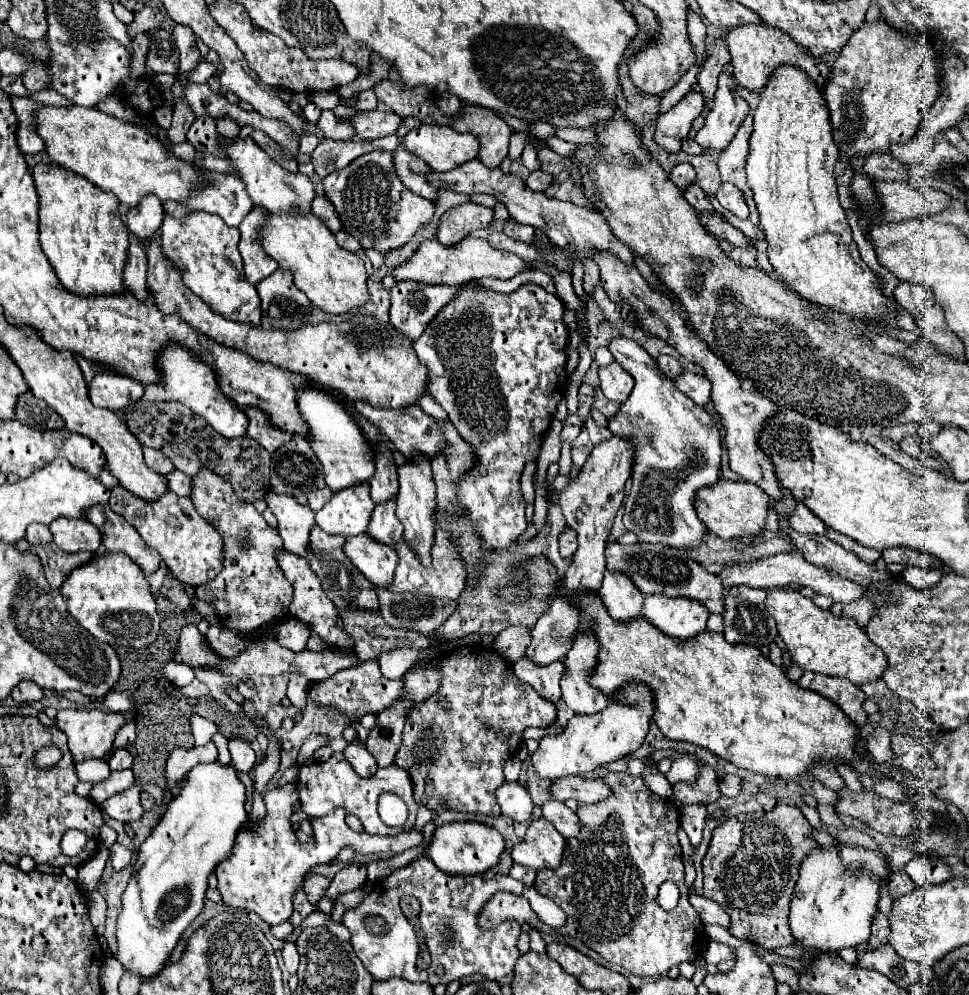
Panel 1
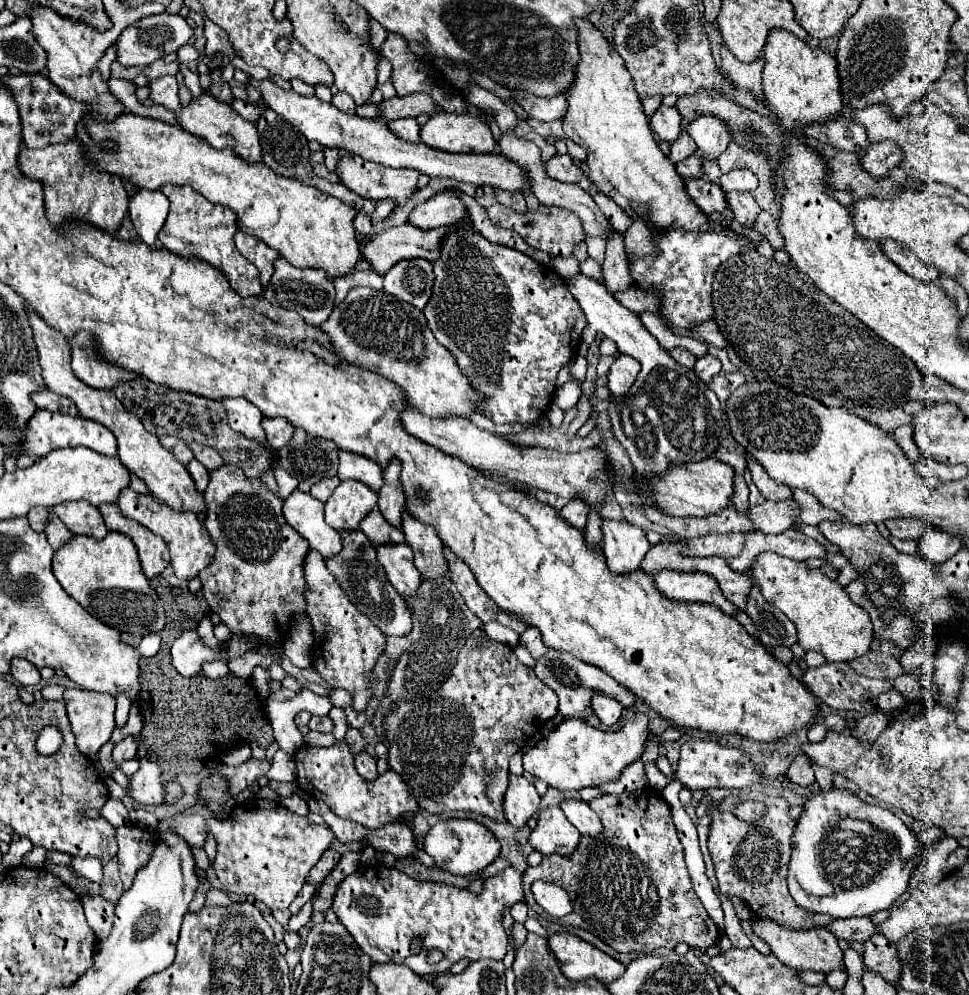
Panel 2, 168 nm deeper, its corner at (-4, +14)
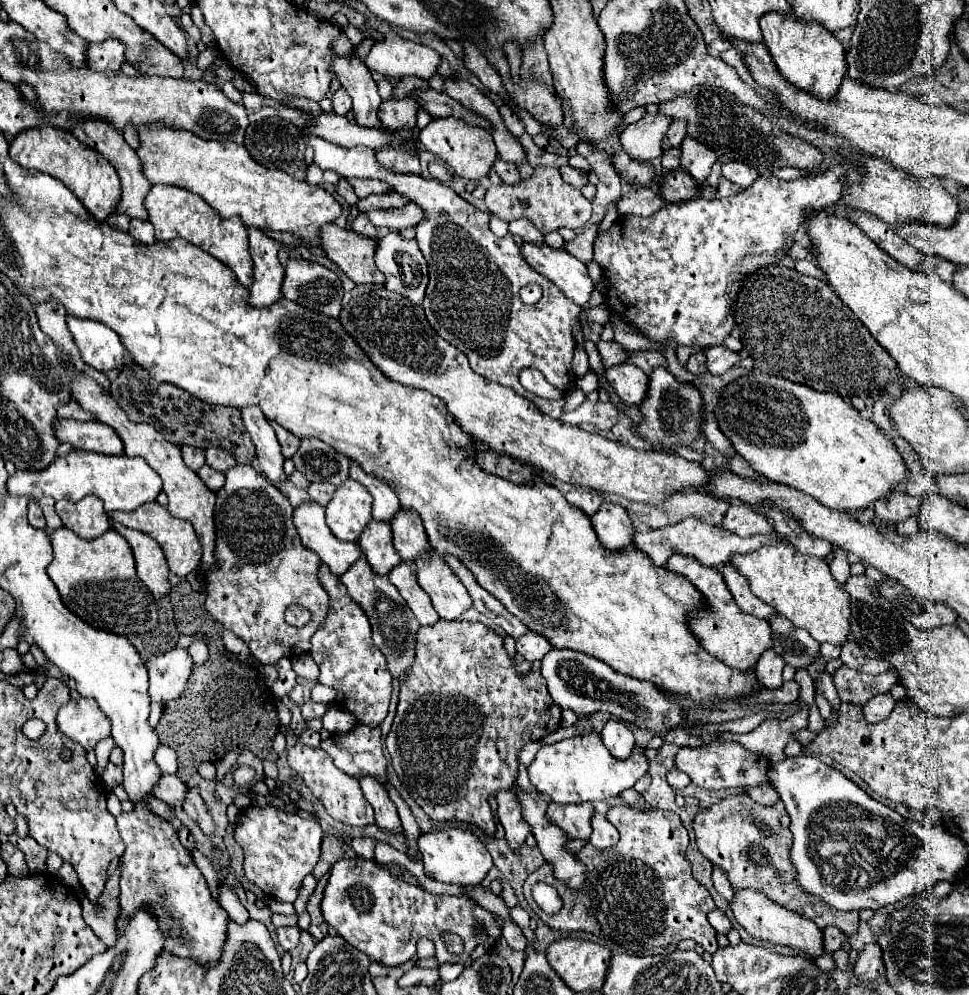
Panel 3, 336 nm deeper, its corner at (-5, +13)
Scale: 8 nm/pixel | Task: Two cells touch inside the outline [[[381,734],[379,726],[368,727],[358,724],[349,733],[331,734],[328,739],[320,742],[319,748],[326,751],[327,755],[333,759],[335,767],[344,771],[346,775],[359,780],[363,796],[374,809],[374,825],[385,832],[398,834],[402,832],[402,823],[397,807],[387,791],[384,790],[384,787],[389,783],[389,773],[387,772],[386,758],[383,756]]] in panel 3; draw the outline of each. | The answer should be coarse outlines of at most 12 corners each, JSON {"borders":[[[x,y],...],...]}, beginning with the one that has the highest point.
{"borders":[[[363,724],[319,748],[355,779],[389,783],[380,727]],[[373,777],[359,780],[374,809],[374,825],[385,832],[402,832],[395,802]]]}

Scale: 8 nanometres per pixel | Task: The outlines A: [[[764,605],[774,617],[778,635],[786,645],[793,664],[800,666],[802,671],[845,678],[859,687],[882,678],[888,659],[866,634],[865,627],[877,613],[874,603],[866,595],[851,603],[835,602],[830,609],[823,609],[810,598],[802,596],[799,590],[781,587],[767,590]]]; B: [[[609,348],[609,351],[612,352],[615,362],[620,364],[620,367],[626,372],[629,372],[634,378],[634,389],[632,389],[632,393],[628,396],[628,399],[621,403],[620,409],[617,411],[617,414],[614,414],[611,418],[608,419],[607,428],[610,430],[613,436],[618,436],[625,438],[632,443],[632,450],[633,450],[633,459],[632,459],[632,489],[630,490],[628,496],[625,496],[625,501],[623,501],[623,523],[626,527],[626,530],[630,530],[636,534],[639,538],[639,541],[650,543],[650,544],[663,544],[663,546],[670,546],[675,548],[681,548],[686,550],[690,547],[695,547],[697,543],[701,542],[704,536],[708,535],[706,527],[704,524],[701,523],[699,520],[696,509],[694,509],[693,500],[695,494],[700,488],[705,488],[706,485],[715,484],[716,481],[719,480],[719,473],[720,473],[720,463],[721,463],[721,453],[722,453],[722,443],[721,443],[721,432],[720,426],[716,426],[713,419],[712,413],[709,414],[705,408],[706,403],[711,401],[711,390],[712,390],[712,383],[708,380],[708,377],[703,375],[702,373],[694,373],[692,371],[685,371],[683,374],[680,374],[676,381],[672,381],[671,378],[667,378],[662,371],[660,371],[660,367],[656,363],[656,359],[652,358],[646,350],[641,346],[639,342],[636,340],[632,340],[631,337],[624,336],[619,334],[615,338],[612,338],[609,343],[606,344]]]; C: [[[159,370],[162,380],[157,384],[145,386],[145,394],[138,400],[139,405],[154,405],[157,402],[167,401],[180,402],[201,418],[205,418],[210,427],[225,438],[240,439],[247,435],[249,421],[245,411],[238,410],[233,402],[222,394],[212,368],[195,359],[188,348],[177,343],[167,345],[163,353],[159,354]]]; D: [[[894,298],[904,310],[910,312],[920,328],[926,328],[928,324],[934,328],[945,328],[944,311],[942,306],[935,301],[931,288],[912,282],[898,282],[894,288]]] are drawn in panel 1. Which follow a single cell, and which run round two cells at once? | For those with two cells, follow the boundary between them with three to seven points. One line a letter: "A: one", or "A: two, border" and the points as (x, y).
A: two, border (828, 609), (835, 615), (851, 617), (864, 629)
B: two, border (674, 381), (690, 398), (704, 407)
C: one
D: one

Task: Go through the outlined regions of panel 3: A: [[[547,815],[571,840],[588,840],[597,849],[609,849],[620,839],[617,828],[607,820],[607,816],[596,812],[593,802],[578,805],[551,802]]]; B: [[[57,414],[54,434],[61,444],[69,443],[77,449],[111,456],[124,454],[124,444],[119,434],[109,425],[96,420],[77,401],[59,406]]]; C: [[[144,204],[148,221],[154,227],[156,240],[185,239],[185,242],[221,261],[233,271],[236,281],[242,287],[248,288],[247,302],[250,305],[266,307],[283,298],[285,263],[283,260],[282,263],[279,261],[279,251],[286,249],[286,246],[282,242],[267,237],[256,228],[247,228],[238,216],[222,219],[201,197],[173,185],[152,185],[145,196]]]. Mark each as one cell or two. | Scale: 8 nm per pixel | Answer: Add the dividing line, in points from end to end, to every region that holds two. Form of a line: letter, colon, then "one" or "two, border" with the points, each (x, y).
A: two, border (596, 812), (589, 819), (589, 825), (592, 830), (588, 840)
B: two, border (58, 418), (68, 417), (81, 420), (95, 420)
C: two, border (248, 228), (247, 240), (252, 265), (252, 282), (247, 287)

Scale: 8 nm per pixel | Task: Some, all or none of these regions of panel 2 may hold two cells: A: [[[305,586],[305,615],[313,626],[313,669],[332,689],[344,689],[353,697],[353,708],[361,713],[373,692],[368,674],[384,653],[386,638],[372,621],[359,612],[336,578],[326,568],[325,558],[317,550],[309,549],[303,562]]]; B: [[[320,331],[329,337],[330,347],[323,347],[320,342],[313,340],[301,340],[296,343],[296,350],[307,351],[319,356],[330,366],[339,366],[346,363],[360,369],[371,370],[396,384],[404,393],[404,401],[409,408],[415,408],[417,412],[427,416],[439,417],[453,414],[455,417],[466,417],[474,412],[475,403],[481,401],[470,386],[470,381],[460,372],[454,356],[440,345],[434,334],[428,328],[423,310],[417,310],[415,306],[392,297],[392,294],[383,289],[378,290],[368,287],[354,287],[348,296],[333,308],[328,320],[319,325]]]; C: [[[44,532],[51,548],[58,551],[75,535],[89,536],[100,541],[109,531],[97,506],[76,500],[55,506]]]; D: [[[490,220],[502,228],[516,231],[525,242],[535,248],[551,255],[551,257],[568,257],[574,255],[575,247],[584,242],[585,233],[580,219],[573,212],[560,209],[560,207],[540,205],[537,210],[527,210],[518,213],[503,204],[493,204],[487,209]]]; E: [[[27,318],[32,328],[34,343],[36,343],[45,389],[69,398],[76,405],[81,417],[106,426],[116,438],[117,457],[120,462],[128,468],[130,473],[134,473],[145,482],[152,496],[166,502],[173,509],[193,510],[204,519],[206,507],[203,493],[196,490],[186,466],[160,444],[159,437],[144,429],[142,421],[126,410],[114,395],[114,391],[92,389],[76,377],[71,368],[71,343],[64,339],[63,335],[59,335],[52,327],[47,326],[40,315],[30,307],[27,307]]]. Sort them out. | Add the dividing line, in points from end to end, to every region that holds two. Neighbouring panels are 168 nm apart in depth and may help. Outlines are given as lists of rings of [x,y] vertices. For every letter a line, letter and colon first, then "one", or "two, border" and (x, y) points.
A: one
B: one
C: two, border (52, 513), (63, 524), (74, 535)
D: one
E: one

